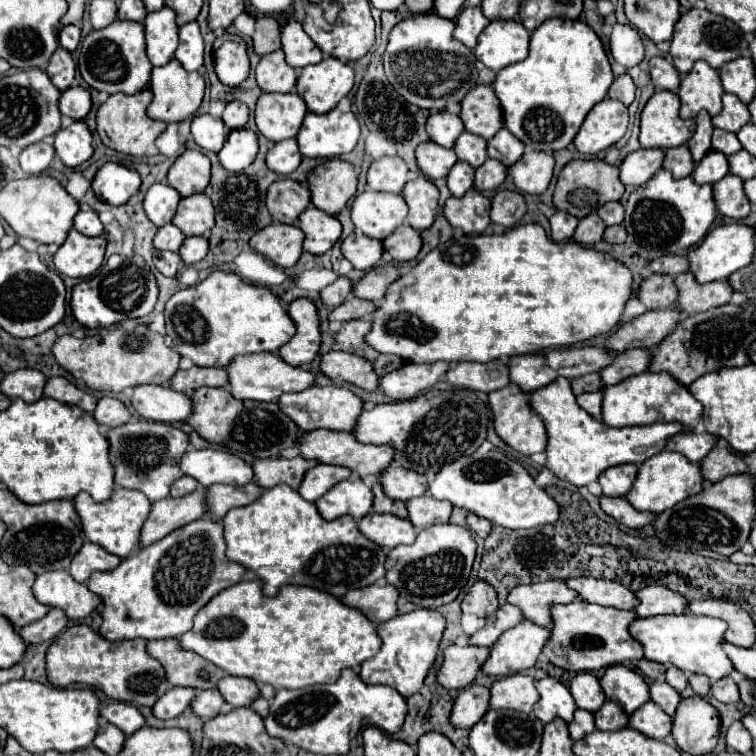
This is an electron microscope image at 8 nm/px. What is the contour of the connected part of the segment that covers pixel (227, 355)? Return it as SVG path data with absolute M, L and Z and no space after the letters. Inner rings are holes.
M210 272L200 284L178 290L166 302L164 316L166 338L180 356L188 356L196 366L226 368L238 354L276 352L296 332L274 292L248 284L234 272Z

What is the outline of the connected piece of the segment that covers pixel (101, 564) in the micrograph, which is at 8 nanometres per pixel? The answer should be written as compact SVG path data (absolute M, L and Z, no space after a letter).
M84 542L82 548L78 550L76 558L72 558L70 564L70 574L76 582L86 582L90 578L92 572L100 570L100 572L108 572L112 568L116 568L120 564L120 558L116 558L114 554L104 552L100 546L92 544L92 542Z

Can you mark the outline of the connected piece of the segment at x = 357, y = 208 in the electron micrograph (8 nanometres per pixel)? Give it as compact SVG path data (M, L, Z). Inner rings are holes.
M366 190L356 196L352 204L354 226L370 238L384 240L398 226L404 224L408 206L402 194Z

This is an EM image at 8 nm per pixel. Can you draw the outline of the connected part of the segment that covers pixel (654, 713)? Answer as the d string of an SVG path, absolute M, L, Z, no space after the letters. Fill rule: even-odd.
M650 700L644 706L640 706L636 712L630 714L628 726L646 734L648 738L664 740L672 730L672 718L664 714L664 710L660 710L660 706L656 706Z

